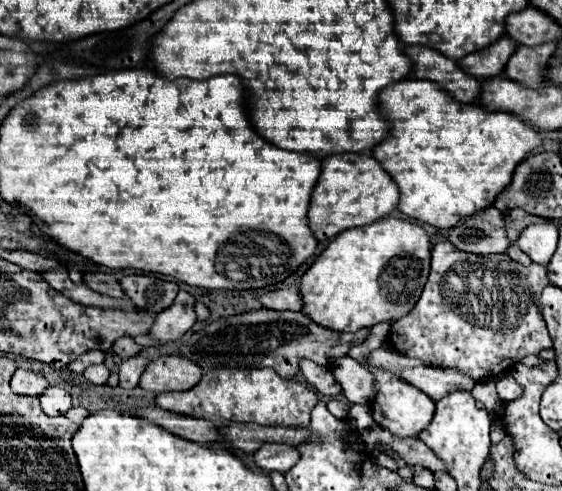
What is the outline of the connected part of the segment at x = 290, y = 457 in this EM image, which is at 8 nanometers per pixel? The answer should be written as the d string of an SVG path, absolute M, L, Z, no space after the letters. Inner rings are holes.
M278 443L262 445L262 449L258 449L258 453L254 453L252 457L254 457L256 465L268 473L272 473L272 471L286 473L300 461L300 453L296 447L278 445Z

